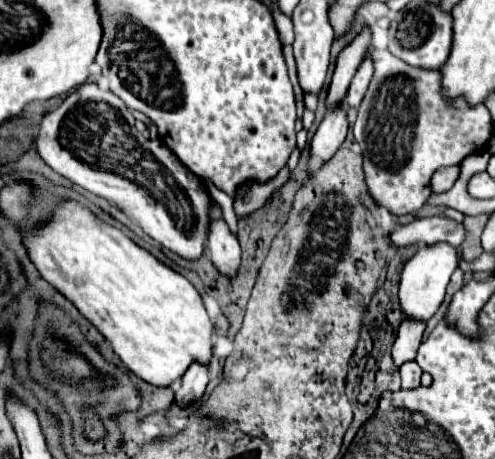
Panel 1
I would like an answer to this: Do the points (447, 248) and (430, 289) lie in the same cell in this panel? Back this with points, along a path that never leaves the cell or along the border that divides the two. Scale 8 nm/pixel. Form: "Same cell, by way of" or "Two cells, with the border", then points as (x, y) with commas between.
Same cell, by way of (438, 269)

